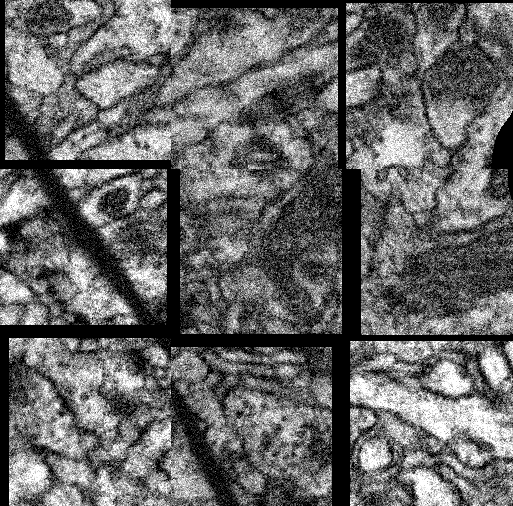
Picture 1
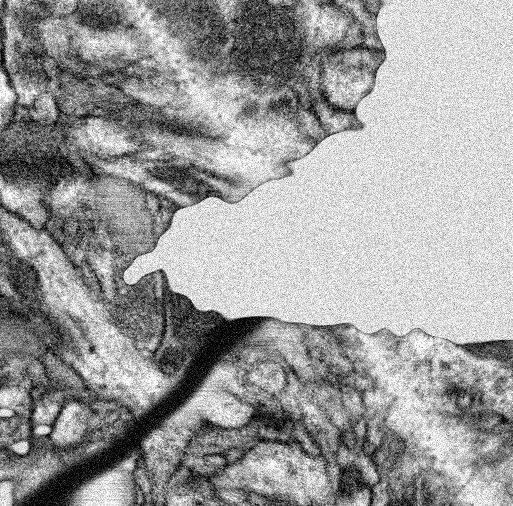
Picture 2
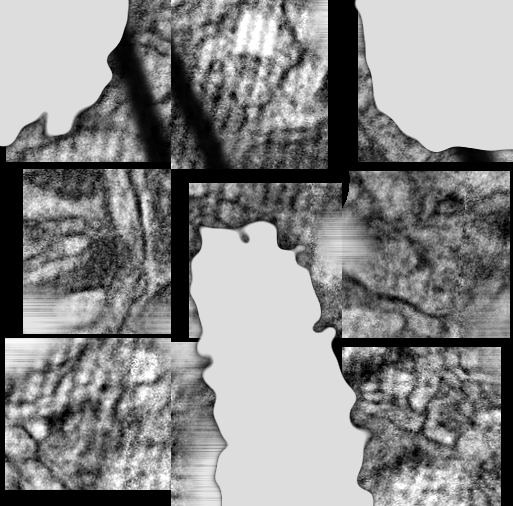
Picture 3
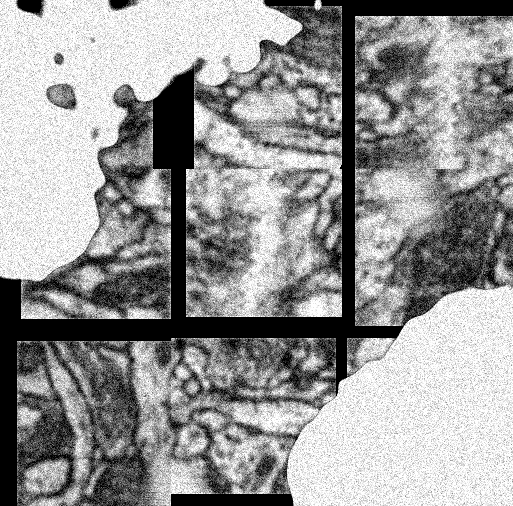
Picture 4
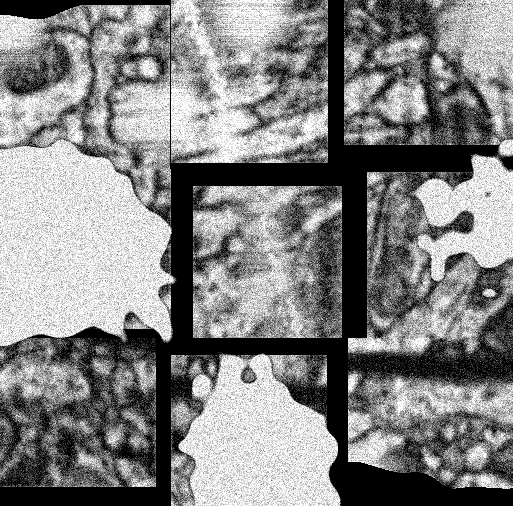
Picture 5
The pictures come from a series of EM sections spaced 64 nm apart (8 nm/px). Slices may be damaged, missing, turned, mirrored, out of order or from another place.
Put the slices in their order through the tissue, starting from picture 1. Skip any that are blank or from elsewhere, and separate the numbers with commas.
1, 3, 4, 2, 5

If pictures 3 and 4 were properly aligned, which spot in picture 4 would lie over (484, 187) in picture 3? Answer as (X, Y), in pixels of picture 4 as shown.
(212, 207)

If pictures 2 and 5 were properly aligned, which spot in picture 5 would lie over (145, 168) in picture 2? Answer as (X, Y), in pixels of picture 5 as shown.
(363, 132)

